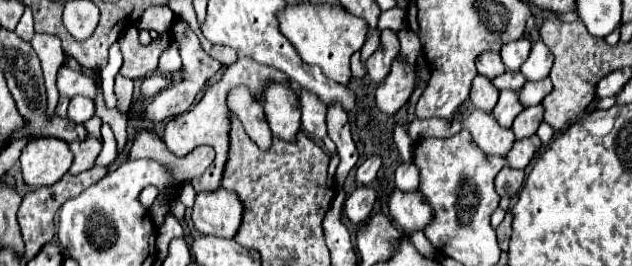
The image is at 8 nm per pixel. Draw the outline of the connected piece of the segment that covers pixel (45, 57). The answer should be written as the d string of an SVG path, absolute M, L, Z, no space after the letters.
M33 34L31 46L37 52L45 76L45 88L47 88L47 114L55 114L55 106L59 100L59 92L55 88L55 74L59 66L65 62L65 54L61 50L61 40L53 34Z

